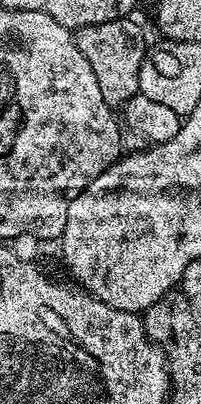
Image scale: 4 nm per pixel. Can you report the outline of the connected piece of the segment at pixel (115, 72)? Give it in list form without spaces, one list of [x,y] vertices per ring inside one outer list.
[[[135,19],[102,22],[99,26],[86,26],[75,29],[74,35],[78,50],[82,50],[82,58],[90,62],[90,70],[94,70],[94,78],[98,78],[98,87],[102,90],[102,98],[114,110],[123,109],[140,91],[138,86],[138,70],[142,70],[146,43],[144,32],[135,24]]]

